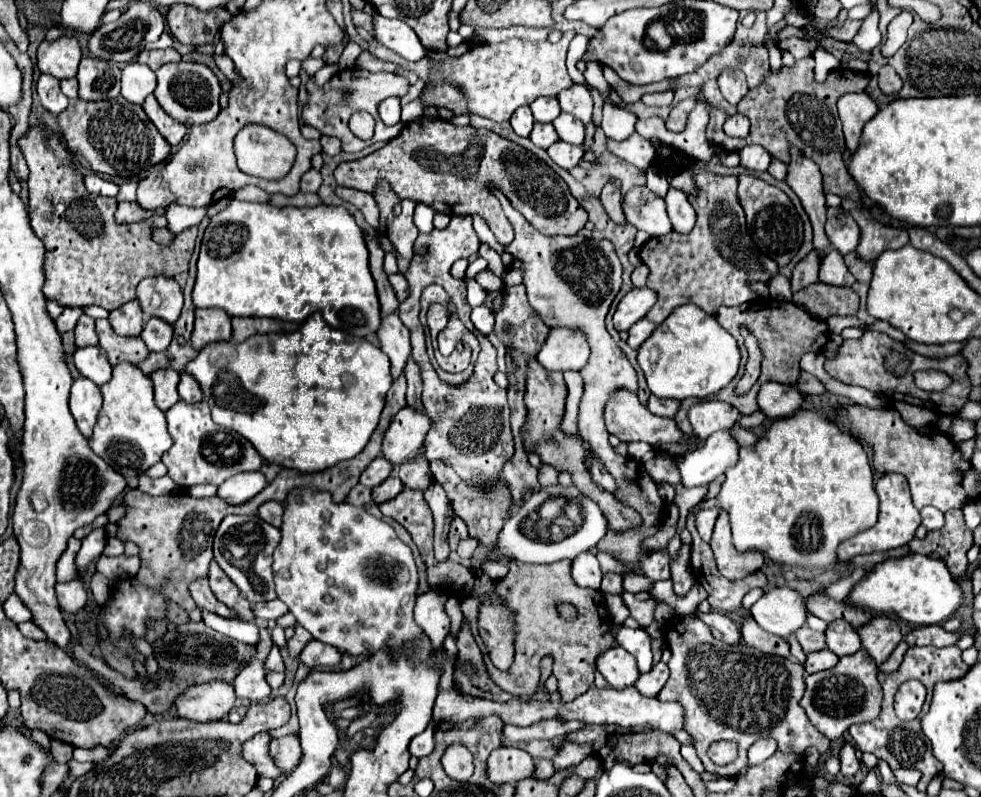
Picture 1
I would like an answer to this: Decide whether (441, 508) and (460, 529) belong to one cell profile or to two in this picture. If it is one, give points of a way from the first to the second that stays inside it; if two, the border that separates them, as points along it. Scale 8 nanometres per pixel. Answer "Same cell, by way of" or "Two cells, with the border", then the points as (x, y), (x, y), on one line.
Two cells, with the border (452, 546), (448, 542), (448, 538), (450, 535), (451, 525), (453, 524), (453, 519), (456, 519), (456, 517)

